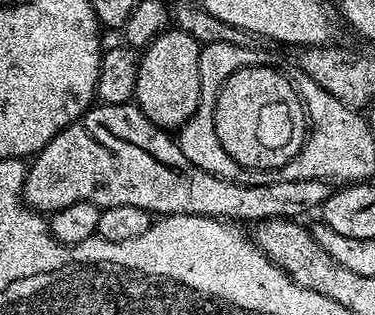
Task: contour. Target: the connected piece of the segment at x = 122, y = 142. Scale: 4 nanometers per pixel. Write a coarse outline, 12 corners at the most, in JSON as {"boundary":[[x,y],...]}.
{"boundary":[[133,102],[98,103],[32,157],[23,199],[297,220],[325,178],[215,178]]}

